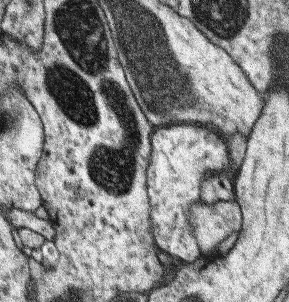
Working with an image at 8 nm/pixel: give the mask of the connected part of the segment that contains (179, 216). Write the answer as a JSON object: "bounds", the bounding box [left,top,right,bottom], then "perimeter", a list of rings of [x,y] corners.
{"bounds":[145,123,233,262],"perimeter":[[[177,123],[172,126],[156,126],[150,134],[150,161],[145,171],[145,190],[148,196],[150,233],[156,247],[164,253],[189,262],[203,256],[189,222],[189,205],[201,201],[204,179],[215,173],[233,174],[229,149],[224,135],[203,126]]]}

